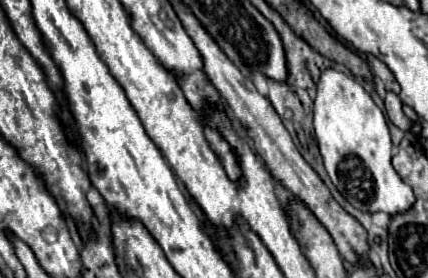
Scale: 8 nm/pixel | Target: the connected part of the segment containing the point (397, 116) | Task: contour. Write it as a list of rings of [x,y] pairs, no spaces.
[[[387,93],[387,97],[385,97],[385,109],[387,109],[389,119],[391,119],[399,129],[409,131],[411,121],[405,117],[405,113],[403,113],[403,103],[399,101],[399,97],[397,97],[395,93]]]

